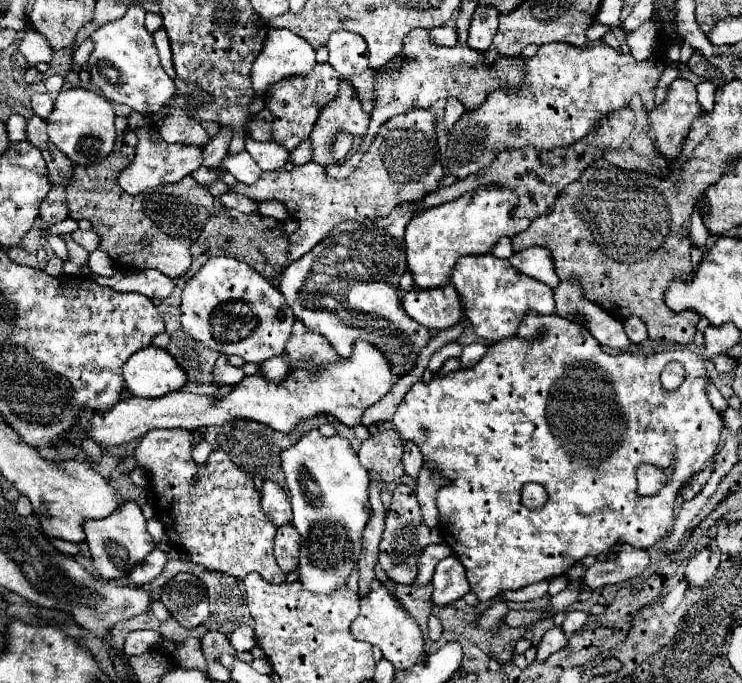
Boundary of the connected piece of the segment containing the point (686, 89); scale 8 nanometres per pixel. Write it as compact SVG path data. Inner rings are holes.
M676 79L670 85L666 101L648 113L652 119L654 145L668 161L680 155L690 125L702 111L696 99L696 85L686 79Z

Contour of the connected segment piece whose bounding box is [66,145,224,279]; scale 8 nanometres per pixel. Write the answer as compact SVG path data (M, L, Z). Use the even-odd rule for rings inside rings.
M124 145L120 151L110 153L104 161L92 165L92 167L76 167L72 183L66 189L66 205L68 205L70 217L88 219L92 223L96 233L102 237L100 249L110 255L110 259L114 261L114 265L118 269L124 269L124 271L158 269L166 277L172 277L172 279L182 277L190 269L190 263L192 263L192 257L190 257L192 243L200 237L208 217L212 217L214 213L220 213L220 209L224 205L216 199L216 207L214 207L214 197L210 195L210 191L204 185L196 183L190 175L172 185L148 189L140 195L128 195L120 189L118 175L120 175L120 171L124 171L124 165L132 163L132 159L134 159L134 149L130 145ZM142 239L148 239L150 245L142 245Z

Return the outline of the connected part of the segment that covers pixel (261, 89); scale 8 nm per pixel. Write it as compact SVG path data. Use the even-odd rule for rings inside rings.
M269 28L260 55L252 65L252 88L256 95L262 95L272 83L294 76L296 73L308 73L312 71L312 67L314 67L314 49L312 45L308 45L308 41L300 39L288 29Z

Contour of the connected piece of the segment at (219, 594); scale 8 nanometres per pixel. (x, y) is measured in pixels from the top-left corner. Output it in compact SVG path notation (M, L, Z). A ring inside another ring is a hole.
M176 559L176 561L172 561L172 563L168 563L166 569L164 569L164 573L162 573L156 581L148 583L144 589L150 591L150 587L154 589L156 585L166 583L170 577L174 577L174 575L180 573L180 571L188 571L188 573L196 575L196 577L206 585L206 589L208 589L208 597L210 597L210 619L206 621L206 629L210 629L210 631L220 631L220 633L224 633L226 637L230 637L230 633L232 633L236 627L240 627L240 625L252 625L252 617L250 617L250 613L248 613L248 607L244 605L244 597L242 597L242 591L240 591L240 581L234 579L234 577L228 577L228 575L224 575L224 573L212 573L212 571L206 571L206 569L196 569L196 563L192 563L192 561L180 561L180 559Z

